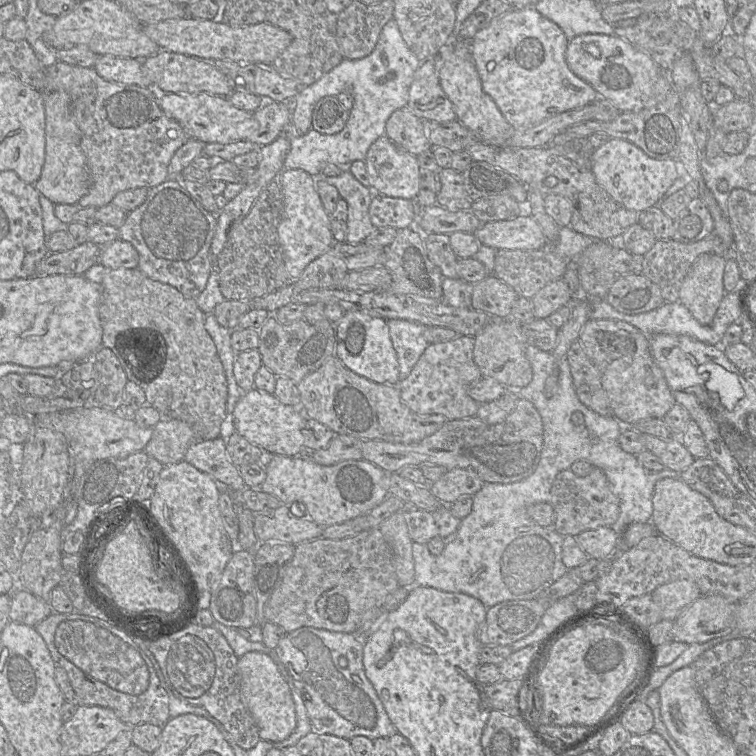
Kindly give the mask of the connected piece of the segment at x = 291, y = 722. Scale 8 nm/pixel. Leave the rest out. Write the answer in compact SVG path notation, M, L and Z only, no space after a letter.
M248 652L238 659L241 701L252 715L262 740L280 742L296 727L293 698L274 661L261 652Z

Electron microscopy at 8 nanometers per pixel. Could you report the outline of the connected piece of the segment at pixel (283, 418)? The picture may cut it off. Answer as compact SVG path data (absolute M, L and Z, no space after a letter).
M255 387L243 392L232 414L233 428L238 434L263 450L284 456L298 456L305 450L303 429L307 419L301 408L285 405L274 394Z

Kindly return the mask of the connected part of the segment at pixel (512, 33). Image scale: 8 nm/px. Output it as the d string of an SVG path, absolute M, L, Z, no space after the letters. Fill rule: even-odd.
M513 7L508 12L493 18L471 40L472 60L479 74L482 88L493 99L514 129L532 127L545 119L581 108L597 99L596 90L569 68L566 61L568 43L569 38L562 29L540 14L535 7ZM492 60L496 65L489 71L487 63Z

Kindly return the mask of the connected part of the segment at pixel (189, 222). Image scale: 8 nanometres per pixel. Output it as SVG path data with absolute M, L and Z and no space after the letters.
M173 176L151 187L146 200L128 212L118 231L119 238L131 243L137 250L139 270L149 278L169 284L184 296L195 299L205 289L215 268L210 248L216 225L216 215L208 212L181 185L181 176Z

